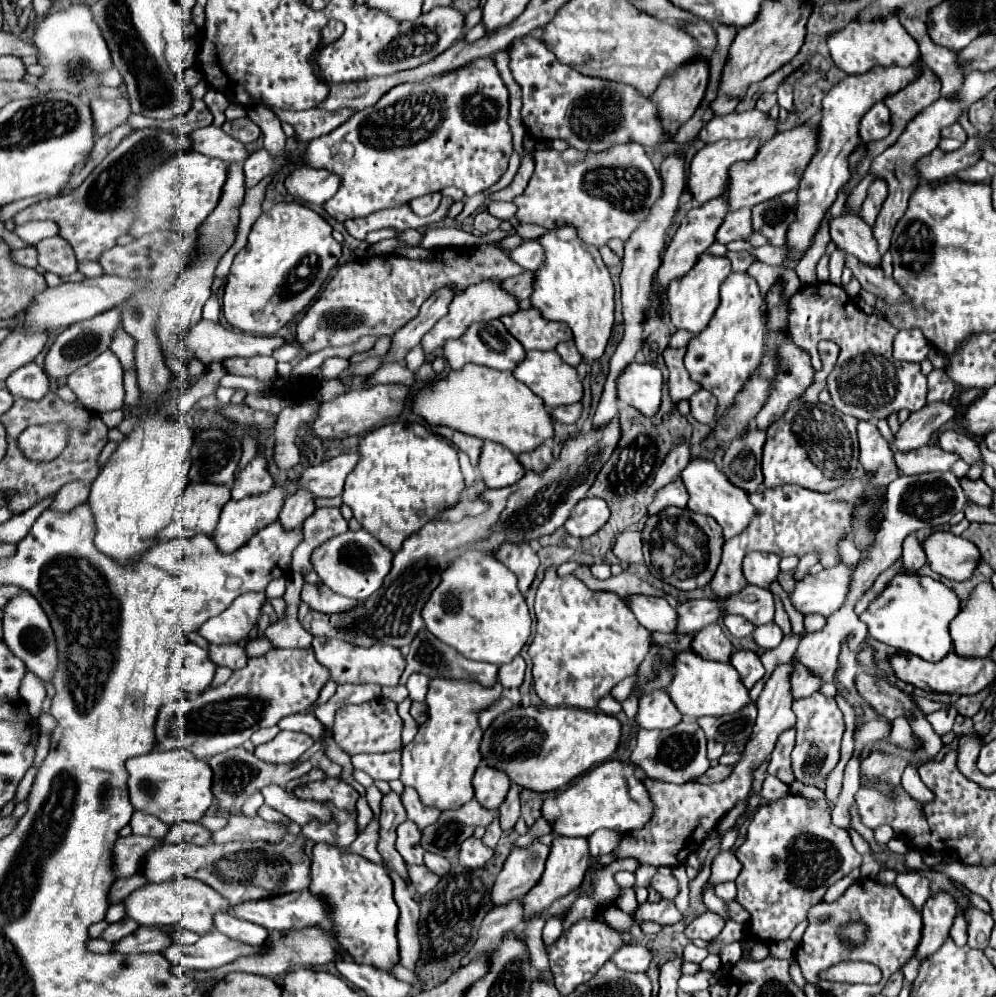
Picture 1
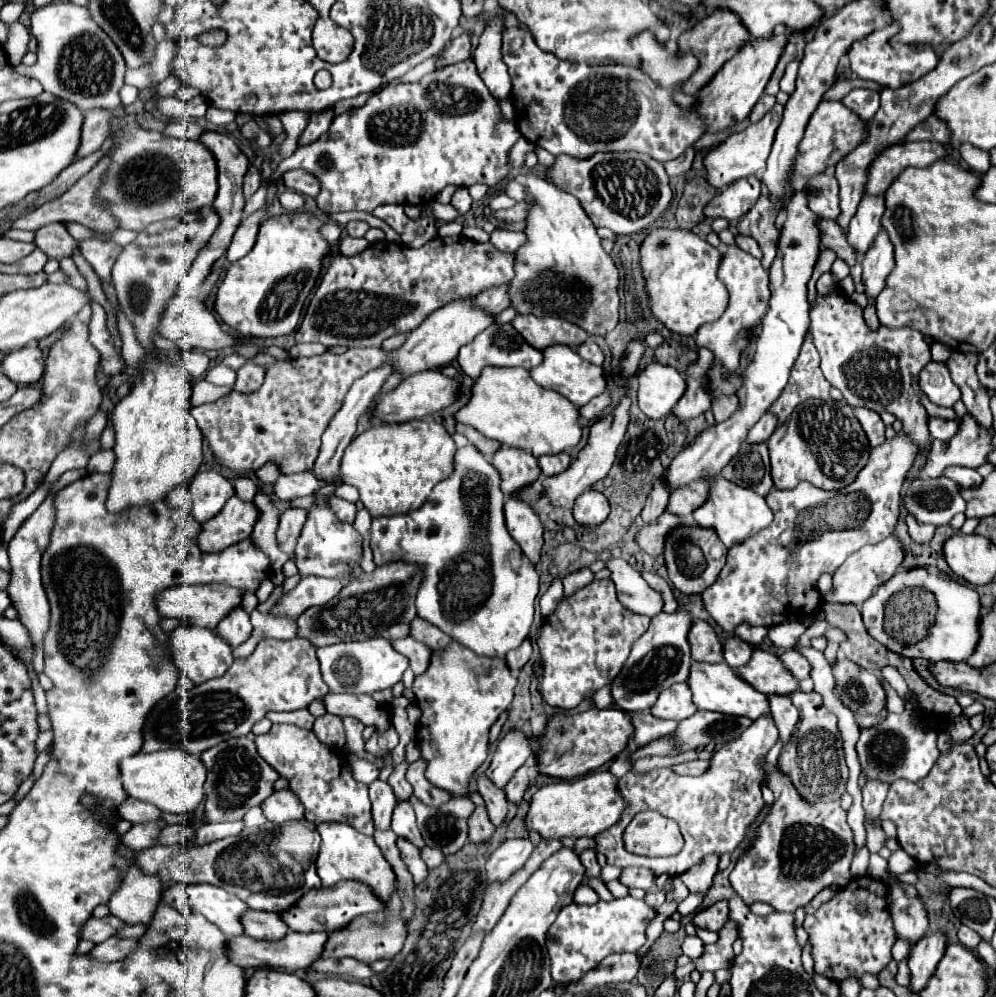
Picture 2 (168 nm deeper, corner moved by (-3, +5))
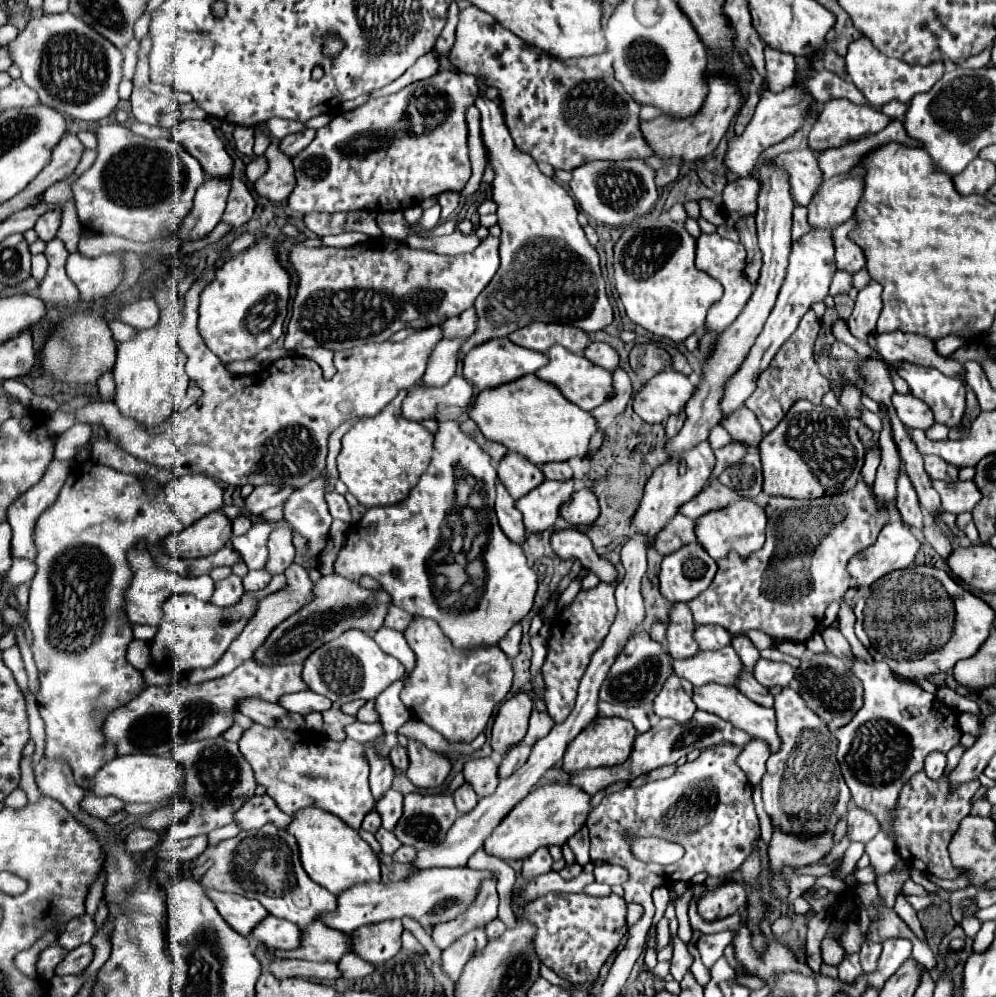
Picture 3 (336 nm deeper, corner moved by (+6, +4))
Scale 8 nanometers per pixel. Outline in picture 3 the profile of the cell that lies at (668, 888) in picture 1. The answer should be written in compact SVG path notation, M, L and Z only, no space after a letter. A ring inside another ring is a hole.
M595 865L595 881L597 883L607 883L607 885L623 885L629 879L629 873L623 867L617 865Z

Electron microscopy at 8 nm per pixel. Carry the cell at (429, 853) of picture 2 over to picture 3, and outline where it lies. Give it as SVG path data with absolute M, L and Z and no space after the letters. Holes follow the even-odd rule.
M403 845L403 847L397 849L397 853L393 855L395 863L407 863L407 865L413 863L415 857L417 857L417 849L413 849L411 845Z

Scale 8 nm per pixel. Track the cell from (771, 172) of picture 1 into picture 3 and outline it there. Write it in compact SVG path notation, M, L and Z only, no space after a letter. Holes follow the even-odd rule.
M833 99L833 101L825 103L821 107L821 111L817 113L815 123L807 135L807 143L809 143L811 151L821 153L827 149L841 147L845 143L853 143L861 137L873 135L873 133L881 131L885 127L885 123L889 123L889 117L885 117L877 109L871 109L869 105L853 105L851 101L845 101L845 99Z

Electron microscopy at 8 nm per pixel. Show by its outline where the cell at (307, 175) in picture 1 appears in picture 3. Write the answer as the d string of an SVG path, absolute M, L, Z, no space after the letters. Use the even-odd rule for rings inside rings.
M255 125L253 129L261 131L263 135L267 135L271 139L271 145L265 151L265 157L269 161L269 169L261 179L255 181L255 191L261 197L267 197L271 201L285 201L289 197L289 193L295 189L295 185L297 185L293 163L291 163L289 155L285 155L279 149L279 139L275 139L269 133L267 125Z

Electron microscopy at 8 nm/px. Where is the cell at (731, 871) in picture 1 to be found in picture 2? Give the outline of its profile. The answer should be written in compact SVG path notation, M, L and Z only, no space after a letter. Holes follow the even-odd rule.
M690 894L682 904L678 904L678 912L680 912L682 916L694 914L696 908L700 906L700 902L702 902L702 896L700 896L700 894Z

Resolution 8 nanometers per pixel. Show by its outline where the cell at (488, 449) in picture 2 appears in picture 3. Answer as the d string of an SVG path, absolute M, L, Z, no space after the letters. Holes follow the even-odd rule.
M471 425L469 435L471 435L471 437L473 437L473 441L477 441L477 445L481 445L481 449L491 457L493 465L497 465L497 461L499 461L499 459L505 455L505 451L507 451L507 449L505 449L505 445L485 439L485 437L481 435L481 431L479 431L479 429L475 429L475 425Z

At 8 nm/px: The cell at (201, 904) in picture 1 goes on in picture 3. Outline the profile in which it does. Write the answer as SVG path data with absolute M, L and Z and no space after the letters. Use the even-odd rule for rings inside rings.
M211 889L207 897L213 901L215 909L225 919L225 923L233 931L241 933L243 937L249 935L249 929L253 929L257 921L267 917L267 911L259 905L259 901L253 901L239 893L221 893L221 891Z

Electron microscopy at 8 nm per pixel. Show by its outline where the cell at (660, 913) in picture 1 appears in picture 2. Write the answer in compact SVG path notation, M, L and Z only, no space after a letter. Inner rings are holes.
M624 896L612 902L600 900L592 906L580 906L574 902L568 904L560 910L556 922L548 930L546 944L552 958L554 980L578 980L612 952L636 952L644 944L644 930L654 916L654 908L650 908L644 900L636 900L632 896Z

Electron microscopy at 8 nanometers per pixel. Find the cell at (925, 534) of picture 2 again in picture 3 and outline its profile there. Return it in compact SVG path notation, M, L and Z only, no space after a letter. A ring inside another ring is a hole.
M899 473L899 479L897 479L895 507L899 509L899 515L907 527L911 527L913 531L923 529L923 509L917 501L917 493L915 493L909 477L905 477L905 473Z

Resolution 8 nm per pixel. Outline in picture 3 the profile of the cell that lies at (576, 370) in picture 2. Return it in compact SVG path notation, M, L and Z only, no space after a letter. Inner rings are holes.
M553 345L547 351L549 363L545 367L541 367L535 375L551 385L555 385L571 403L575 403L577 407L581 407L583 411L593 411L597 405L601 405L609 395L611 395L611 375L597 367L595 363L587 361L583 355L575 355L571 351L567 351L561 345Z

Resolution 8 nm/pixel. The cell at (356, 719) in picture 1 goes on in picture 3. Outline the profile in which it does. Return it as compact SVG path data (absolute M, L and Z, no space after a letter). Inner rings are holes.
M301 691L301 693L291 693L289 697L281 697L279 701L287 711L307 715L311 711L327 711L331 709L331 701L315 691Z

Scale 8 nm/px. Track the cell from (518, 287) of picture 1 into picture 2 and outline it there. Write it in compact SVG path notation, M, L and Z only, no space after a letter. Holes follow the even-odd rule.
M508 284L500 286L500 288L488 288L486 292L480 292L476 296L476 308L482 308L482 310L490 310L490 314L500 314L502 310L506 310L510 304L510 298L508 298Z

